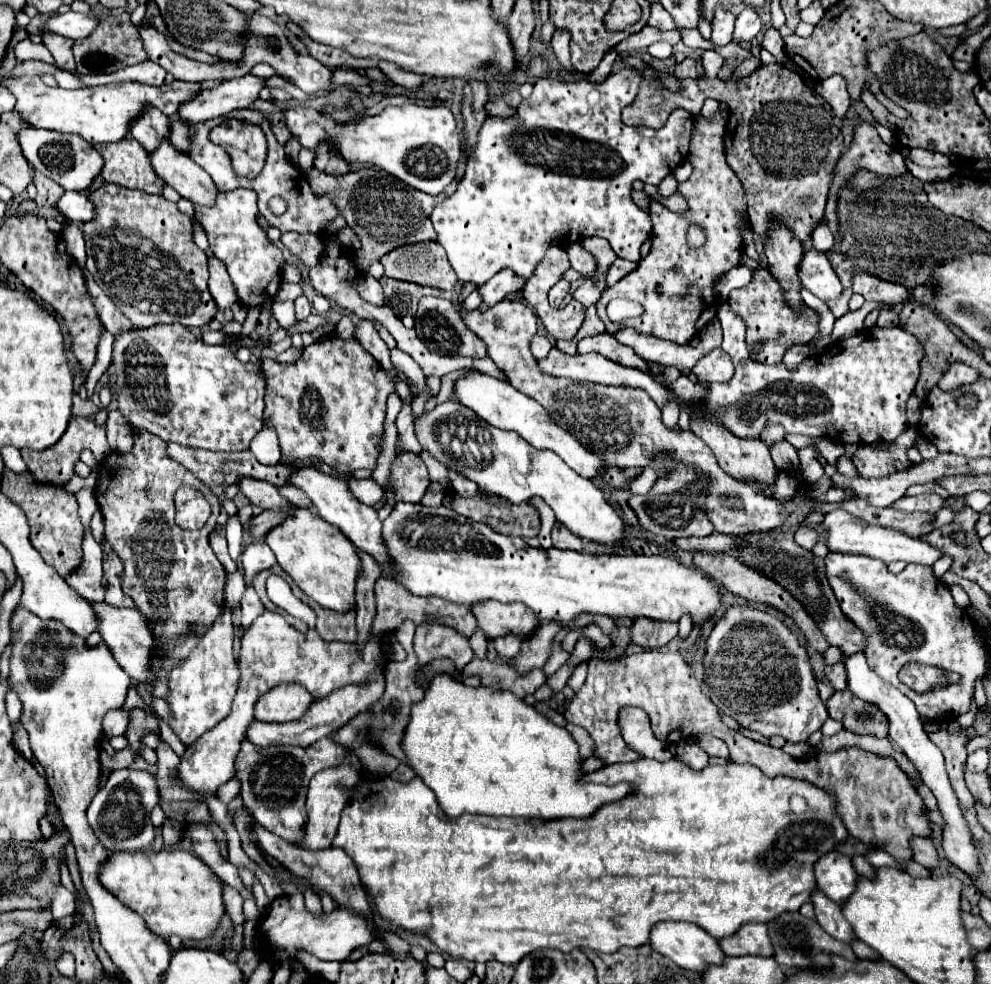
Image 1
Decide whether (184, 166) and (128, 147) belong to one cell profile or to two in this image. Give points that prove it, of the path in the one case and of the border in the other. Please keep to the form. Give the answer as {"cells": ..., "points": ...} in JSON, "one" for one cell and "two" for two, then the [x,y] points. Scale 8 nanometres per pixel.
{"cells":"two","points":[[148,153],[151,166],[153,167],[155,174],[157,174],[157,176],[164,182],[164,185]]}

